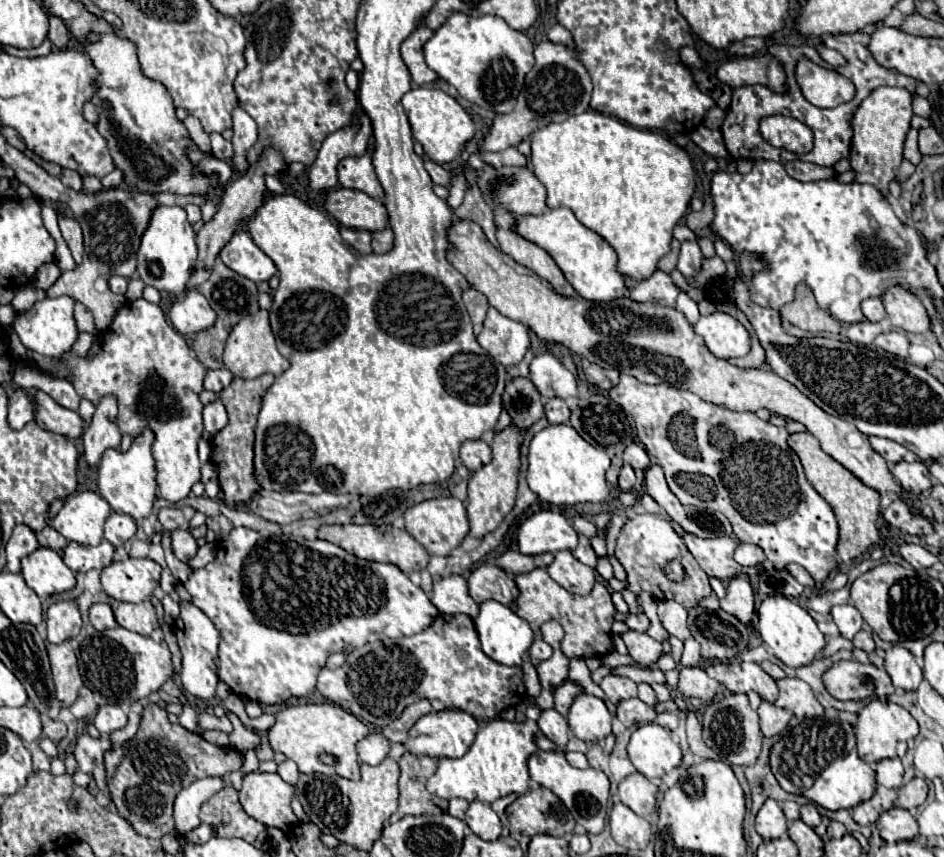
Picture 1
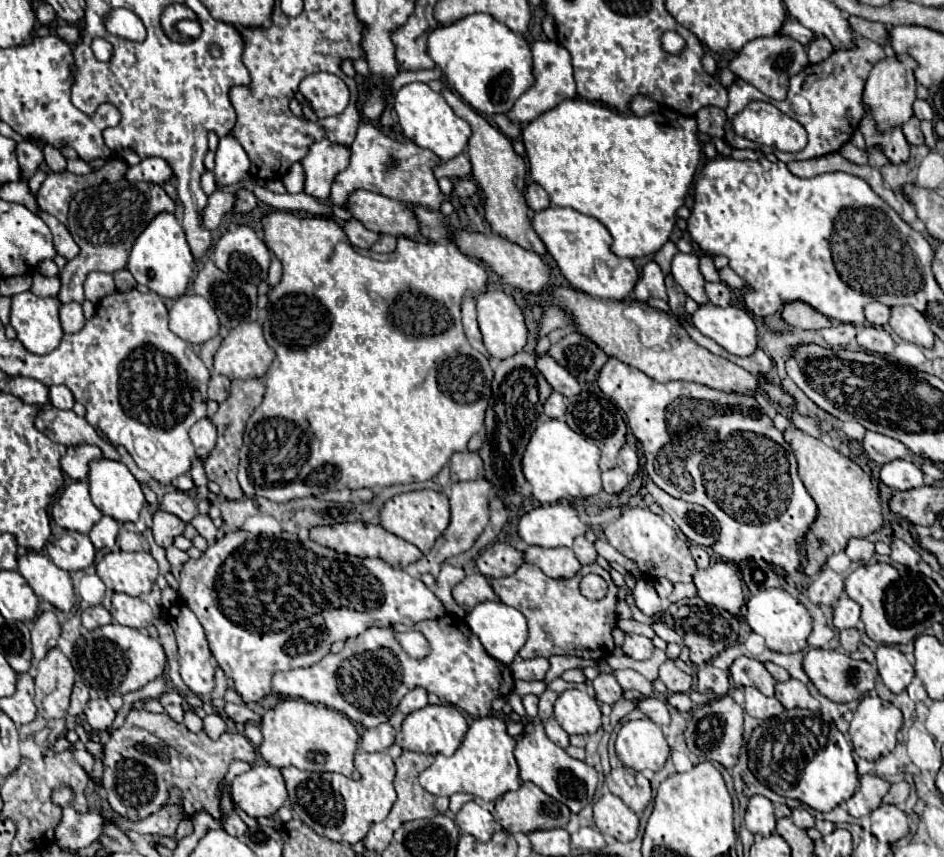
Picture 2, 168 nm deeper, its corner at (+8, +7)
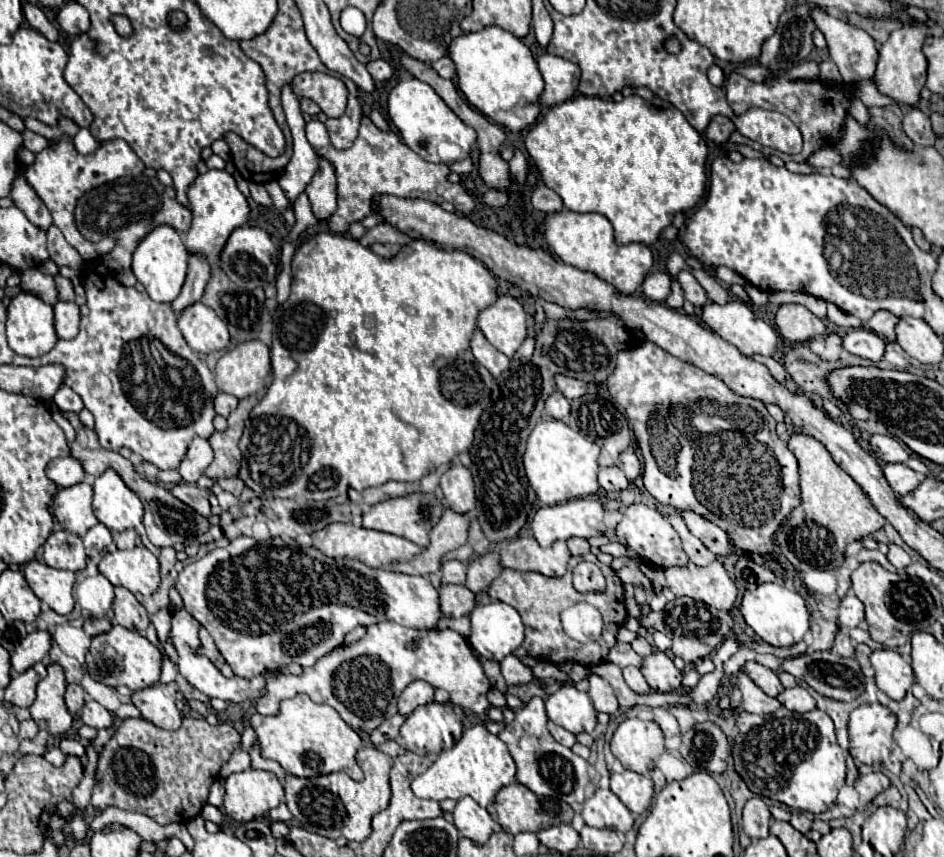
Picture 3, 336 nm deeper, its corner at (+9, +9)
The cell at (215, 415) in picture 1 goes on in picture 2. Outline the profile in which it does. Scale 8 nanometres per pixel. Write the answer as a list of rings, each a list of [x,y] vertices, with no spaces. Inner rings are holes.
[[[209,417],[199,419],[191,429],[189,429],[189,437],[195,445],[197,457],[207,457],[211,453],[211,449],[215,447],[215,439],[217,439],[217,429],[211,423]]]

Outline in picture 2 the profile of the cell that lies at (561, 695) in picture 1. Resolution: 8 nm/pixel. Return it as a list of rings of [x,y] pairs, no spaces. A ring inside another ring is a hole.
[[[547,689],[541,695],[539,715],[525,723],[525,731],[517,739],[515,759],[517,759],[517,765],[519,765],[519,777],[523,781],[535,783],[539,789],[549,793],[557,801],[565,803],[571,809],[571,813],[579,813],[583,807],[587,807],[593,801],[593,795],[595,795],[595,789],[597,789],[597,771],[593,767],[589,767],[585,761],[577,761],[577,759],[569,757],[559,745],[555,745],[545,735],[543,723],[545,723],[545,719],[549,719],[553,715],[553,703],[557,701],[557,697],[559,695],[551,689]]]

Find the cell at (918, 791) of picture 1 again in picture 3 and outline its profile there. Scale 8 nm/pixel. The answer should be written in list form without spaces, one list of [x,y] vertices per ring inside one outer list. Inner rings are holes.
[[[890,785],[886,791],[882,791],[880,795],[876,795],[872,799],[872,805],[874,807],[884,807],[884,805],[896,805],[898,801],[900,801],[900,793],[898,793],[898,789],[894,785]]]

